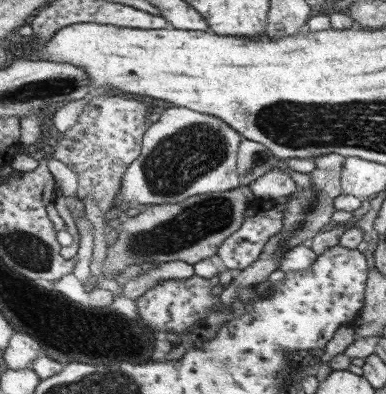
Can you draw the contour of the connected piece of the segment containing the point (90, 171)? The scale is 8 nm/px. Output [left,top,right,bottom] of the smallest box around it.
[51,95,146,211]

